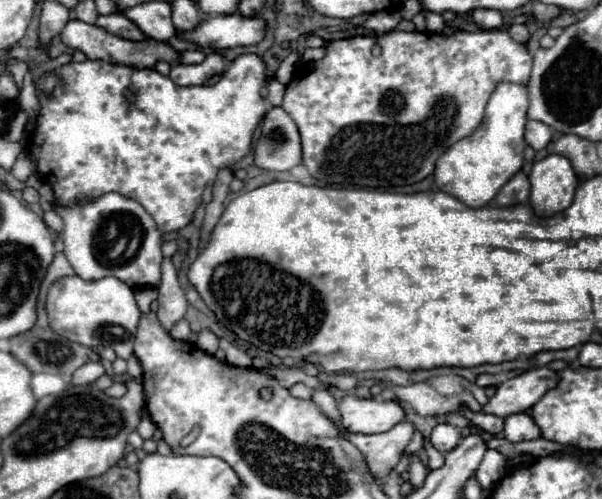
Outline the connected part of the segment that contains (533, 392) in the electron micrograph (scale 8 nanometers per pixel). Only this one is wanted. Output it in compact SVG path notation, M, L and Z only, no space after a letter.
M535 367L529 369L503 385L497 387L497 393L483 407L485 413L495 413L499 417L507 417L511 413L529 411L543 393L553 389L559 383L559 373L551 367Z

